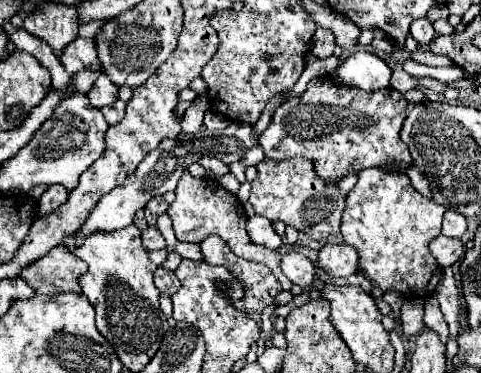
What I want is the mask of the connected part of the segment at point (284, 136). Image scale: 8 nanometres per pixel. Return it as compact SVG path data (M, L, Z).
M322 76L322 78L314 78L302 96L292 98L290 102L274 110L272 122L262 132L258 142L262 144L266 156L272 160L288 160L296 156L312 158L316 172L326 182L338 182L340 178L348 174L350 168L354 172L360 172L364 168L386 166L386 164L406 166L408 162L412 162L408 146L400 140L400 128L406 118L406 106L408 102L398 90L384 88L378 92L364 92L356 88L342 88L342 86L336 86L328 76Z

